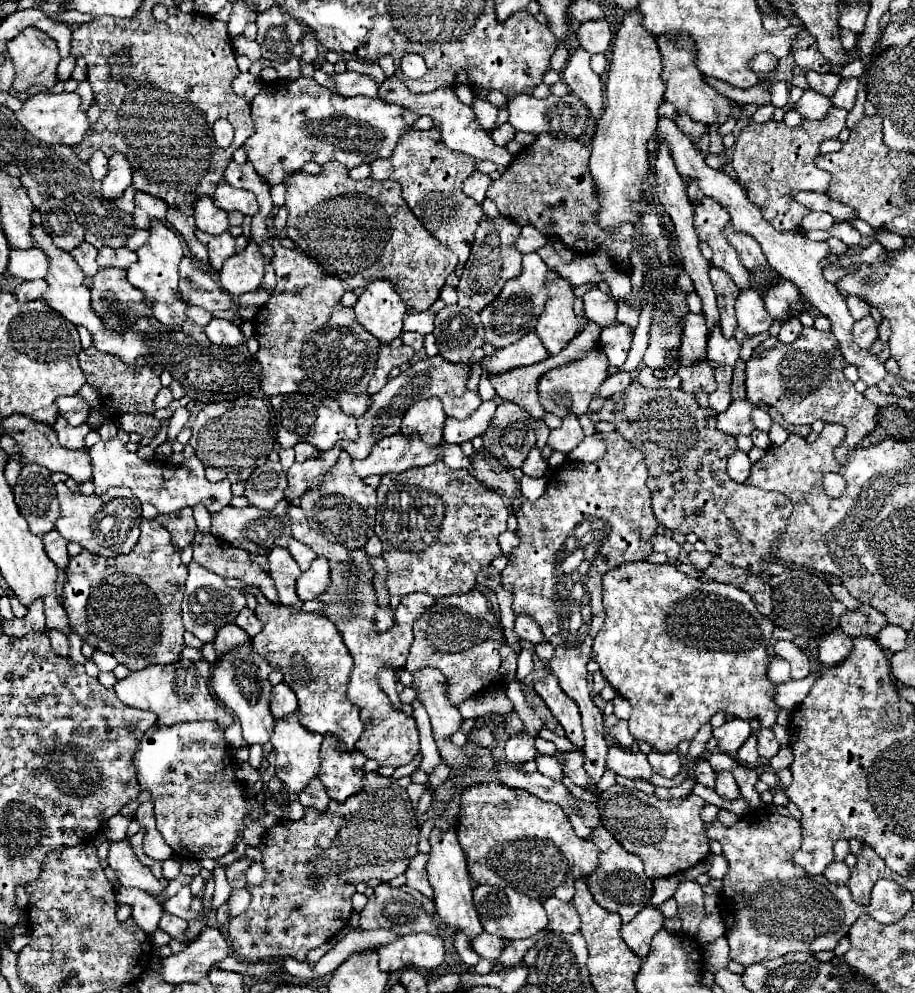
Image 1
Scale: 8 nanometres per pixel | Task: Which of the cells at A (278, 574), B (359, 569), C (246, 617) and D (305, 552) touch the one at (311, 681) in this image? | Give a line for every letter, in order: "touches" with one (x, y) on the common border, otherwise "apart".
A: touches (291, 606)
B: touches (349, 675)
C: touches (261, 622)
D: apart

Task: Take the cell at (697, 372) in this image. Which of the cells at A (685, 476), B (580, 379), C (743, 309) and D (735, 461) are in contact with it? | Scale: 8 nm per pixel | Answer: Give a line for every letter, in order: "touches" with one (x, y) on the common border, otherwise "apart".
A: touches (687, 391)
B: apart
C: apart
D: apart

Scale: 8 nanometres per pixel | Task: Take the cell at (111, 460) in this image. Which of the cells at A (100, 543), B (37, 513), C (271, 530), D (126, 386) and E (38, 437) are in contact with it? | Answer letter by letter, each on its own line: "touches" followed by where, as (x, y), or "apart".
A: touches (121, 486)
B: apart
C: touches (221, 510)
D: apart
E: touches (91, 463)

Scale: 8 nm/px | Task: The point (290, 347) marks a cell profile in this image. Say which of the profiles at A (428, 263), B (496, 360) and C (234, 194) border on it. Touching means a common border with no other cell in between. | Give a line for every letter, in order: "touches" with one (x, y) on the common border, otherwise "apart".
A: touches (321, 266)
B: apart
C: touches (247, 190)

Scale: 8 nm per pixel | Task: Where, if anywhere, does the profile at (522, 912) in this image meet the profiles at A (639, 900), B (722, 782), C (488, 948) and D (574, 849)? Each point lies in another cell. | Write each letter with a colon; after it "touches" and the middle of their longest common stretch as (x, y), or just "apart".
A: apart
B: apart
C: touches (494, 934)
D: touches (514, 889)

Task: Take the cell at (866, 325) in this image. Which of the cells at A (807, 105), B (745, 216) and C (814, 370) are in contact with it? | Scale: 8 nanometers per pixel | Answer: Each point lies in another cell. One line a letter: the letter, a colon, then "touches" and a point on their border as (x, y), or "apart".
A: apart
B: touches (854, 339)
C: apart

